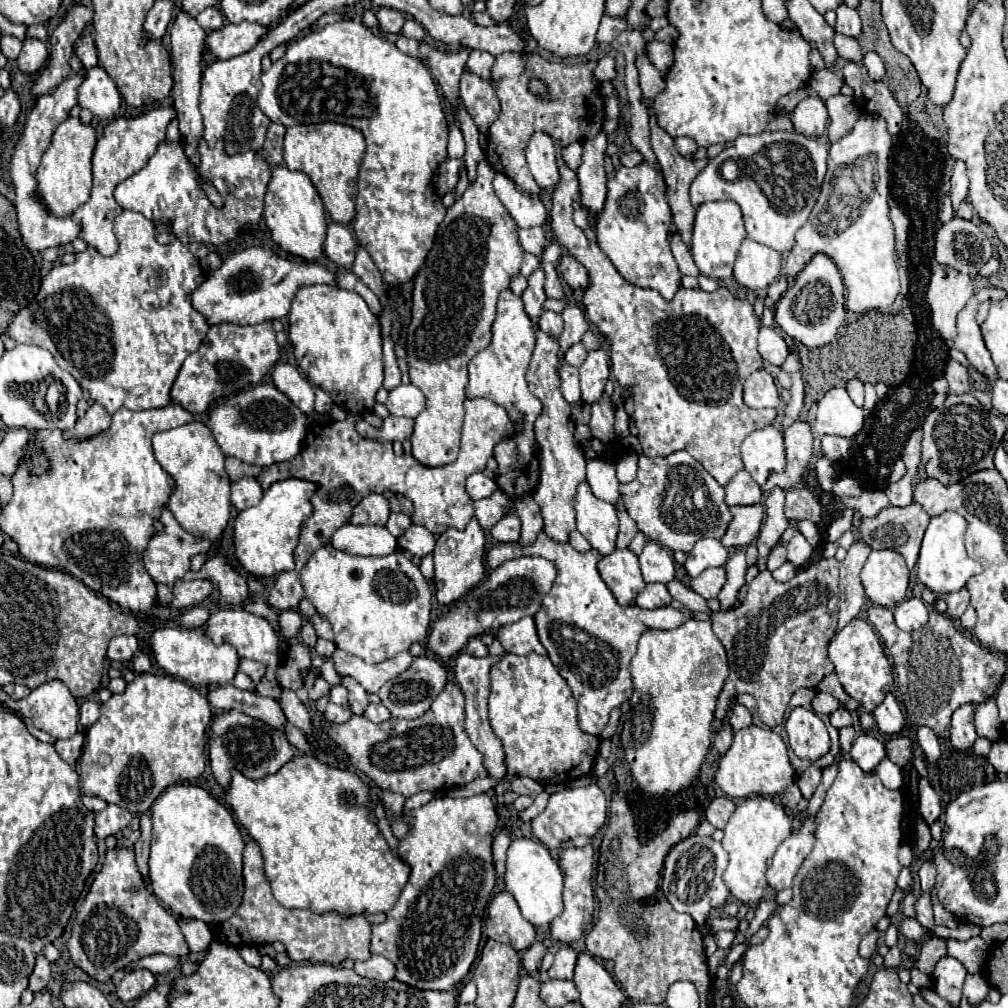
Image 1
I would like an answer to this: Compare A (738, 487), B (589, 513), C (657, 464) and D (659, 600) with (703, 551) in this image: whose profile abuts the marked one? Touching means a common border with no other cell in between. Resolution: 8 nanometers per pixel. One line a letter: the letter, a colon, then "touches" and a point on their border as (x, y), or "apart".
A: apart
B: apart
C: touches (700, 539)
D: apart

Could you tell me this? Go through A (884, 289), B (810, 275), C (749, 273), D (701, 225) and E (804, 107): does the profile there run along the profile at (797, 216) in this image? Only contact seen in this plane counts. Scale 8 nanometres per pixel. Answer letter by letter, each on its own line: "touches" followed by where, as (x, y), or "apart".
A: touches (815, 201)
B: apart
C: touches (765, 245)
D: touches (738, 207)
E: touches (808, 136)

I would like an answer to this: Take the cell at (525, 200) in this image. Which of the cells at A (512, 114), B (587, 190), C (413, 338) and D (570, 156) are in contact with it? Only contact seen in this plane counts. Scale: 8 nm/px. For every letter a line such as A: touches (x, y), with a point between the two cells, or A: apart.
A: touches (516, 184)
B: apart
C: touches (502, 202)
D: apart

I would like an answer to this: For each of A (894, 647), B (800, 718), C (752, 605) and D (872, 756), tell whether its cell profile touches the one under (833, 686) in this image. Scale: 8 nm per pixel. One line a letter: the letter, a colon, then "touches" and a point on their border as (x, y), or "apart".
A: apart
B: apart
C: touches (822, 679)
D: apart

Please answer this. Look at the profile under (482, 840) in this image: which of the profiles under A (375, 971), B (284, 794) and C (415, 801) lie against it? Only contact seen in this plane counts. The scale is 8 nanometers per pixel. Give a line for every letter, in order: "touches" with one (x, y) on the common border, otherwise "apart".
A: touches (388, 959)
B: touches (406, 880)
C: touches (422, 805)

